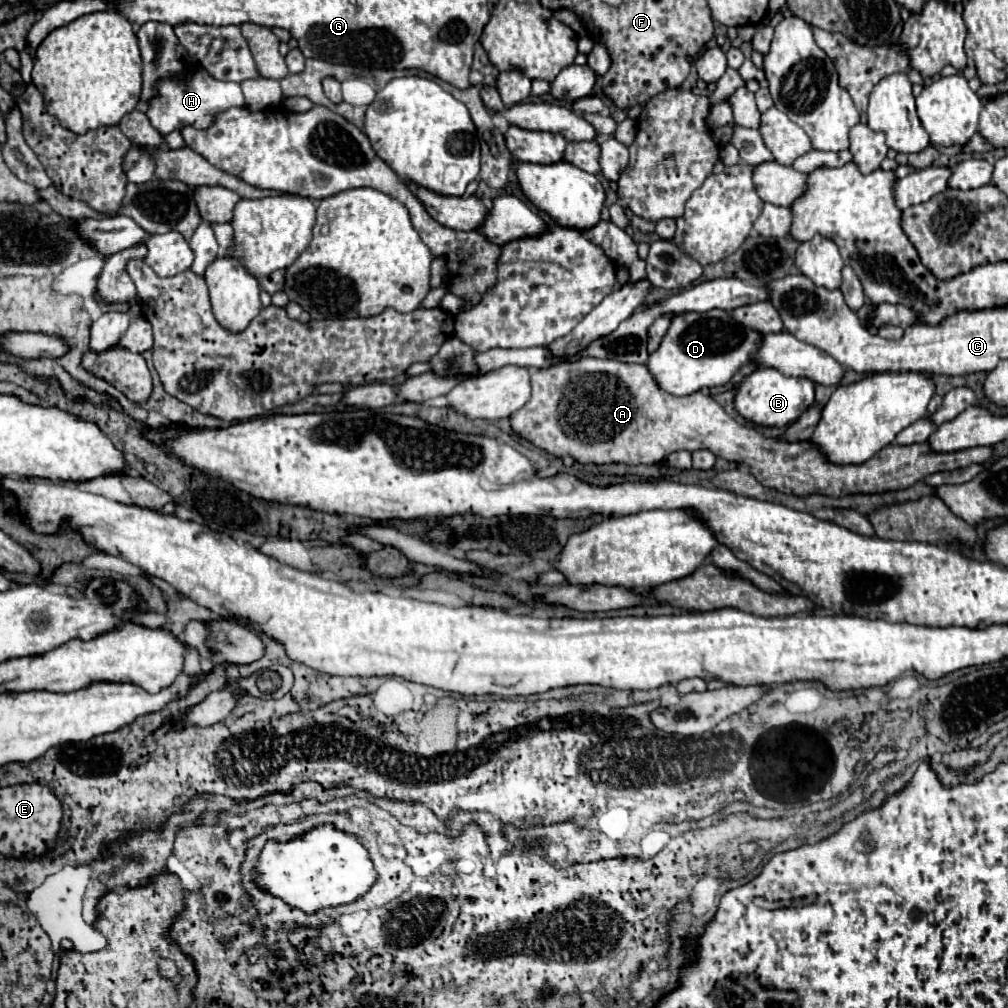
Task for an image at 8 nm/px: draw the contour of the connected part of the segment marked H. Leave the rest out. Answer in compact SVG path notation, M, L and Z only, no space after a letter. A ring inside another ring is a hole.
M195 69L193 75L187 81L159 81L157 85L159 97L149 103L147 117L151 125L159 133L169 133L169 131L179 131L185 125L193 125L195 129L205 129L213 123L215 115L231 109L231 107L243 107L243 93L239 83L229 83L229 81L217 81L205 69Z

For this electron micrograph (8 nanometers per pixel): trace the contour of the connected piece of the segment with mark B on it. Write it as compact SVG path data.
M759 367L755 369L751 375L745 375L737 395L735 395L735 411L755 423L755 425L763 425L763 427L785 427L795 423L803 411L807 411L813 403L815 397L815 383L811 379L801 379L801 377L787 377L777 369L767 369L767 367Z

